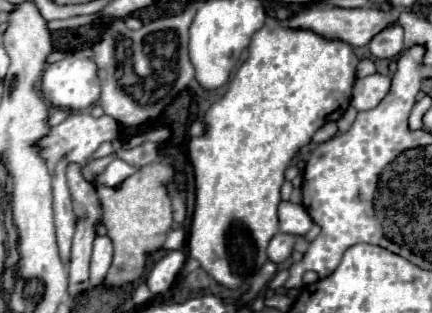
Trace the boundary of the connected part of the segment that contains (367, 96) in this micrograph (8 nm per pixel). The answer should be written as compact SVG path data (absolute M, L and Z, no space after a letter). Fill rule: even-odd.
M374 73L364 79L356 79L350 105L356 107L358 111L374 109L390 91L390 83L392 83L390 75L380 75L380 73Z

